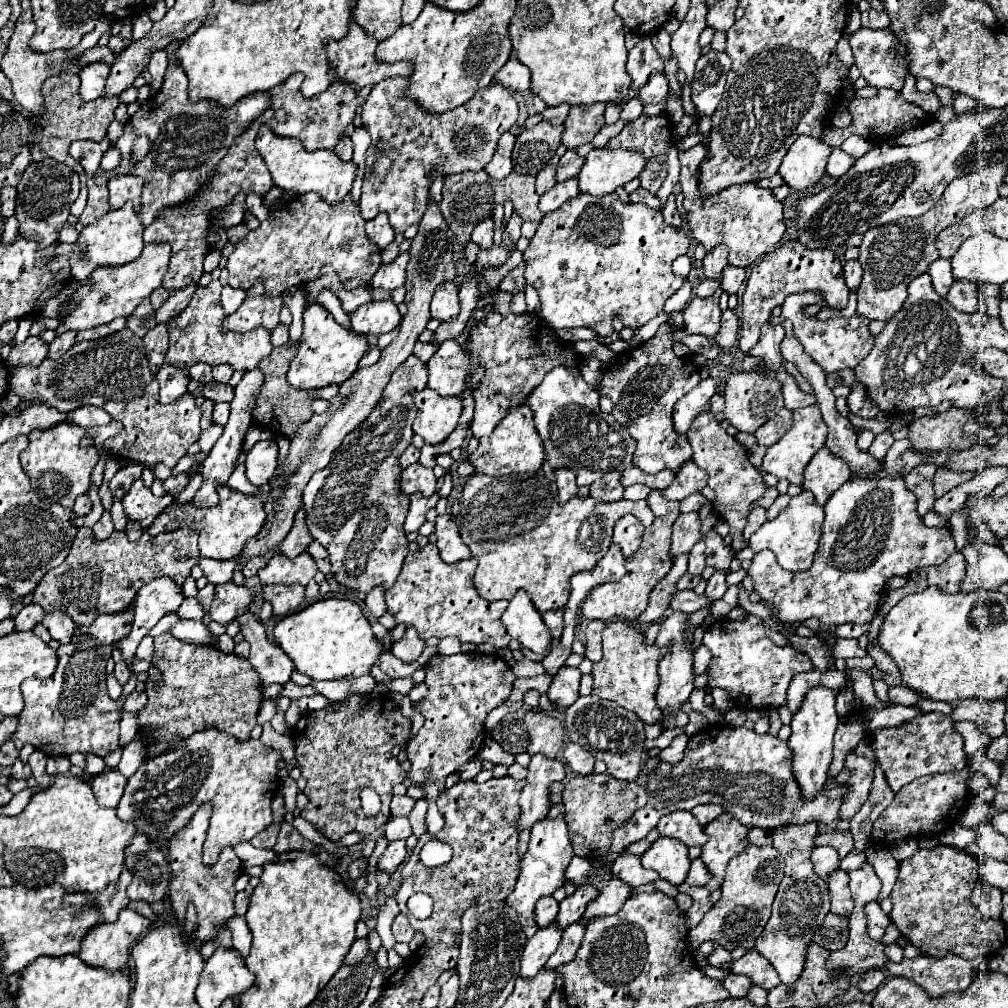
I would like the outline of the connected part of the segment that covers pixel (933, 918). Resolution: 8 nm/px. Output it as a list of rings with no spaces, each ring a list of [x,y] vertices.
[[[937,845],[933,849],[917,849],[917,853],[899,865],[899,877],[891,891],[893,909],[889,913],[895,927],[911,945],[929,957],[945,953],[973,959],[977,955],[991,957],[1007,943],[1003,921],[985,921],[969,901],[975,883],[981,877],[981,861],[955,847]]]

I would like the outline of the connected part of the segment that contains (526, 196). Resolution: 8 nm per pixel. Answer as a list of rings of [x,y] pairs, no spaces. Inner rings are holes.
[[[465,171],[465,173],[449,175],[449,177],[445,177],[445,183],[443,183],[443,201],[441,201],[439,207],[441,207],[441,213],[443,213],[449,229],[457,237],[457,241],[461,245],[467,245],[475,225],[481,223],[481,221],[491,219],[493,209],[497,205],[503,205],[505,201],[513,203],[517,215],[523,221],[541,221],[543,219],[543,215],[537,207],[539,195],[535,191],[535,177],[519,175],[515,171],[509,177],[501,179],[501,181],[489,177],[485,171]]]

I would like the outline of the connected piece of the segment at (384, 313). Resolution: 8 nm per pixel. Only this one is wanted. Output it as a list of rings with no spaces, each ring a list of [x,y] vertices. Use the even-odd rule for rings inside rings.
[[[375,301],[369,305],[361,305],[351,317],[351,325],[355,333],[365,335],[383,335],[393,331],[401,323],[399,309],[393,301]]]

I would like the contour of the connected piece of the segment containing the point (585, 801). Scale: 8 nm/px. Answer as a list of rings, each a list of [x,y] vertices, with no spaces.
[[[609,773],[597,775],[577,775],[573,777],[563,791],[565,817],[569,821],[569,835],[573,841],[573,851],[579,857],[597,859],[599,853],[607,855],[611,849],[611,835],[617,827],[625,825],[637,809],[647,803],[647,789],[635,781],[619,781]]]

